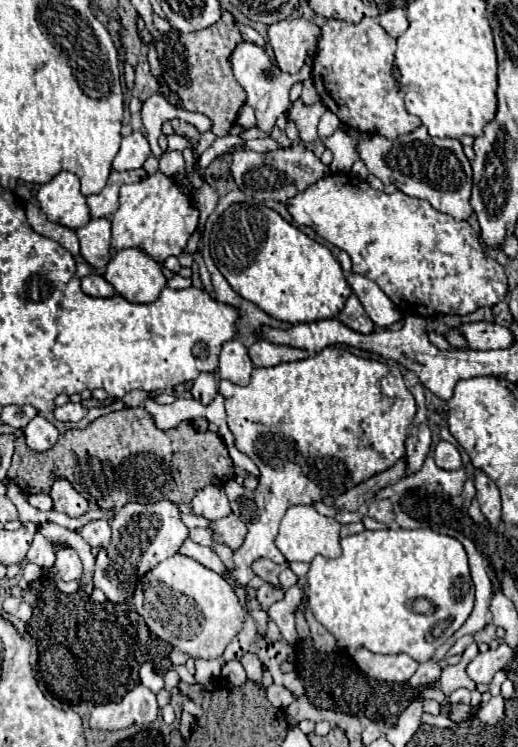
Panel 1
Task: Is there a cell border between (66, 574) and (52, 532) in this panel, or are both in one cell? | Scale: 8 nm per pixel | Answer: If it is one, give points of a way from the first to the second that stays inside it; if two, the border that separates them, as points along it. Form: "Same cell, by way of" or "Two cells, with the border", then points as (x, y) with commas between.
Two cells, with the border (56, 549), (59, 549), (60, 547), (69, 547), (75, 550), (75, 552), (77, 552), (79, 558), (82, 560), (81, 579)

